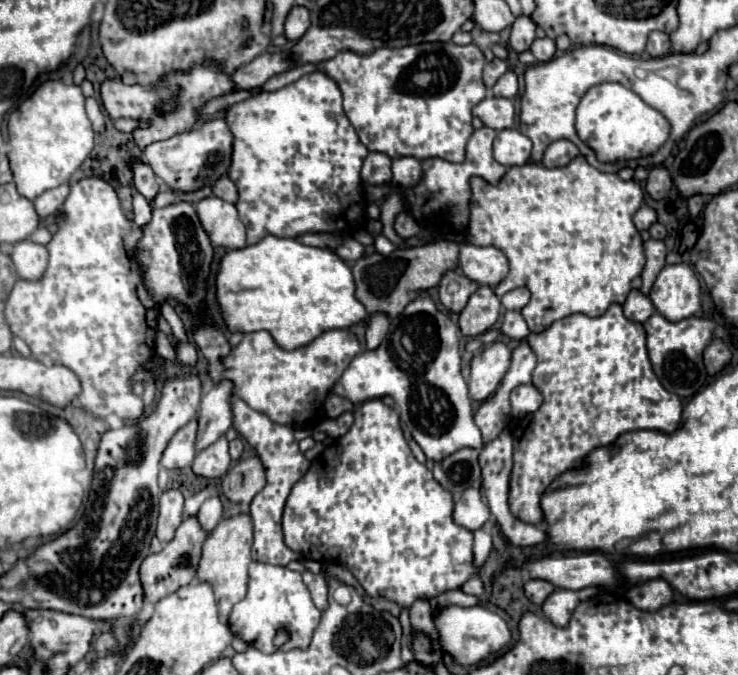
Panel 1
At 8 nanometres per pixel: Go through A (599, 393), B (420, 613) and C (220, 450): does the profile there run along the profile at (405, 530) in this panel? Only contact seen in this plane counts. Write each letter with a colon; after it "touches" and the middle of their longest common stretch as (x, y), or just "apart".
A: apart
B: touches (417, 599)
C: apart

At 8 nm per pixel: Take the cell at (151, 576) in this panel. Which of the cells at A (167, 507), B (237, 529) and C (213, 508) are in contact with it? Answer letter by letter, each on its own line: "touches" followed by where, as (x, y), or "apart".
A: touches (174, 532)
B: touches (200, 556)
C: touches (200, 526)

